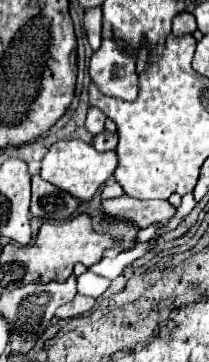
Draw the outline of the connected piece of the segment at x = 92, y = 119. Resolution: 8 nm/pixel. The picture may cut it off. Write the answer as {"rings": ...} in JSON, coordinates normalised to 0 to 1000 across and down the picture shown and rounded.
{"rings":[[[435,296],[426,312],[416,312],[416,340],[407,340],[407,351],[416,351],[445,373],[464,373],[464,367],[493,362],[502,329],[512,329],[512,323],[493,318],[493,307],[483,307],[474,296]]]}

